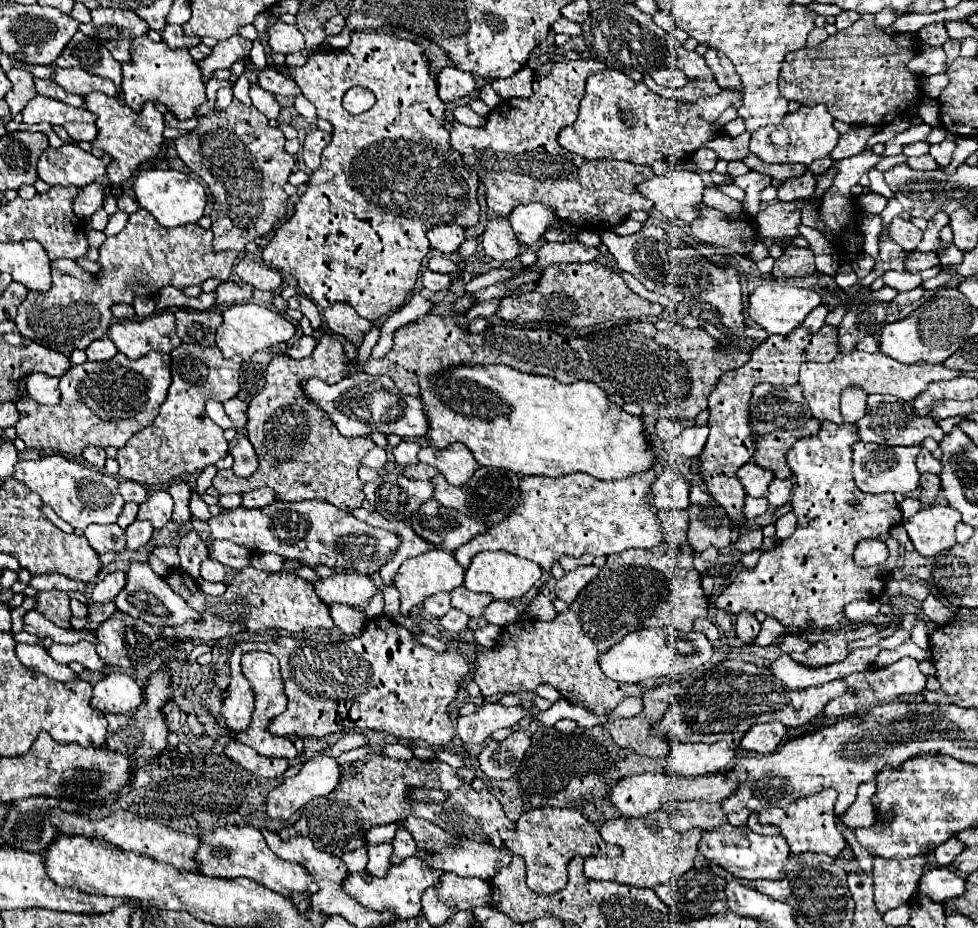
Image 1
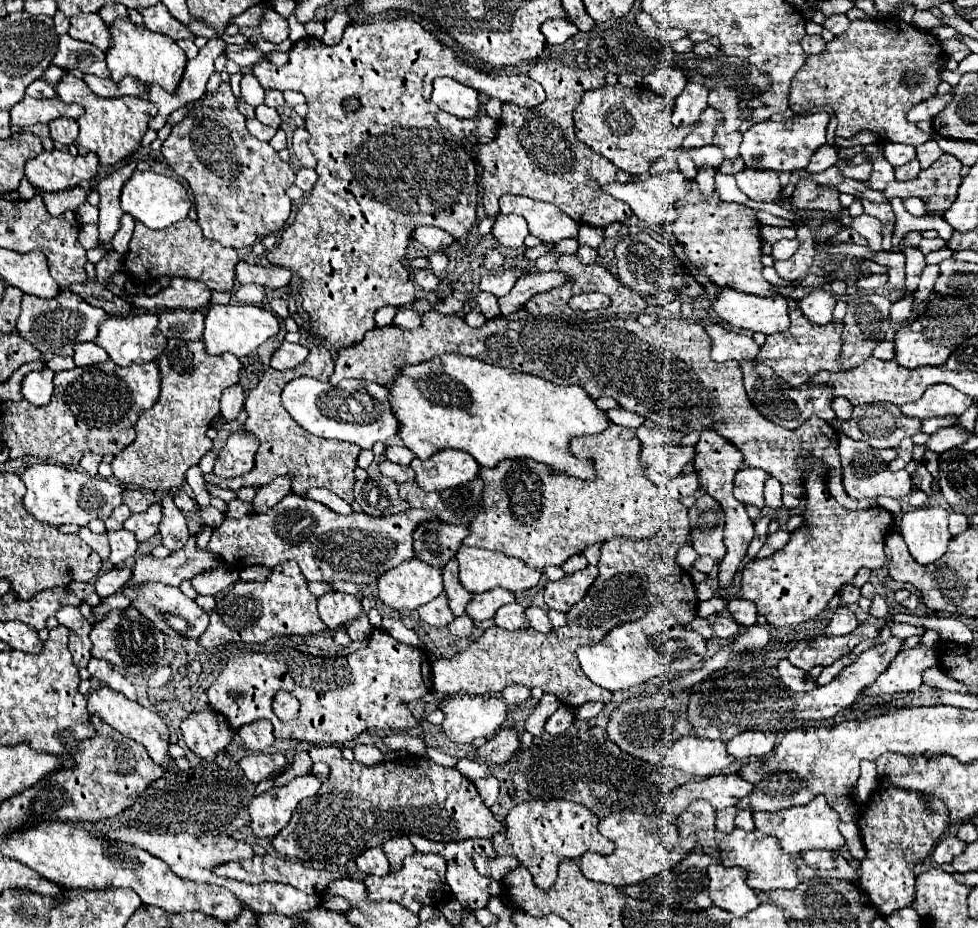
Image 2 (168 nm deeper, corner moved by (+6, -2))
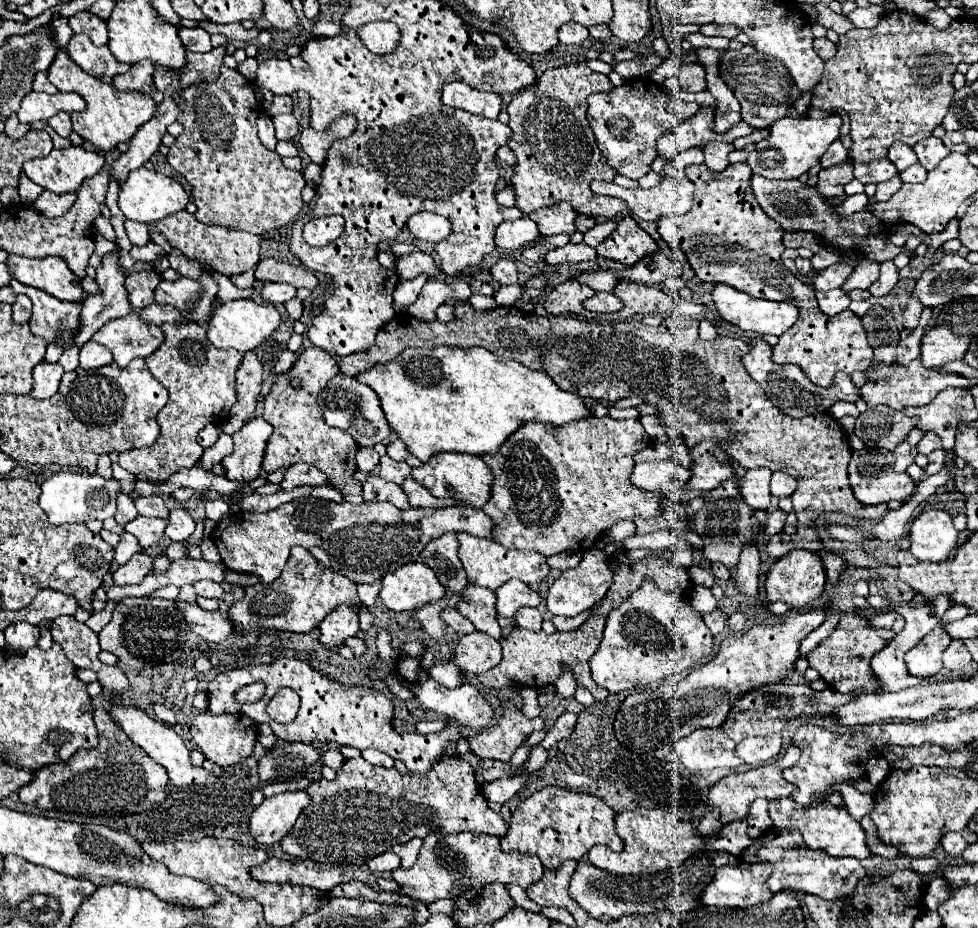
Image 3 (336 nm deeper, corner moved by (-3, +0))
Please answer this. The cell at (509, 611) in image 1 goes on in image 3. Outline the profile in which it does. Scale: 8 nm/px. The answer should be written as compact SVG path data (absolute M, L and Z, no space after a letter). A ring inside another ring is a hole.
M519 608L519 612L515 612L515 622L519 628L527 628L531 632L541 630L541 614L537 608Z

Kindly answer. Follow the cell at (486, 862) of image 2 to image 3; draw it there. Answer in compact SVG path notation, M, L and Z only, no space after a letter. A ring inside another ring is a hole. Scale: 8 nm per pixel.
M429 834L423 840L419 858L413 868L397 868L393 870L393 880L399 884L399 892L421 900L425 904L431 904L439 898L455 898L463 894L465 890L481 888L493 882L501 884L519 884L521 888L531 886L533 882L539 882L543 876L543 864L537 856L527 856L521 852L501 852L499 838L487 836L487 834Z

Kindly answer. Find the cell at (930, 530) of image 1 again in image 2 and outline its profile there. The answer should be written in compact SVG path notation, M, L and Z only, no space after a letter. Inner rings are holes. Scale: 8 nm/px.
M918 508L912 512L902 514L900 534L904 542L908 544L908 552L918 564L930 564L942 558L948 550L948 542L952 540L952 534L948 532L948 512L944 508Z

